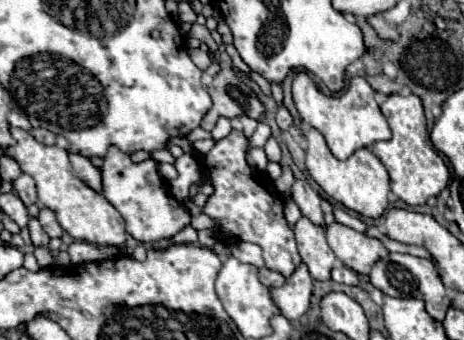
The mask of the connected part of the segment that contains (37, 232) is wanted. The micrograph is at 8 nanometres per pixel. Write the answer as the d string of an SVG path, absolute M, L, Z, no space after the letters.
M40 226L40 228L30 228L30 238L32 238L32 244L34 244L34 246L44 246L44 248L48 248L50 238L46 236L46 232L44 232L42 226Z

